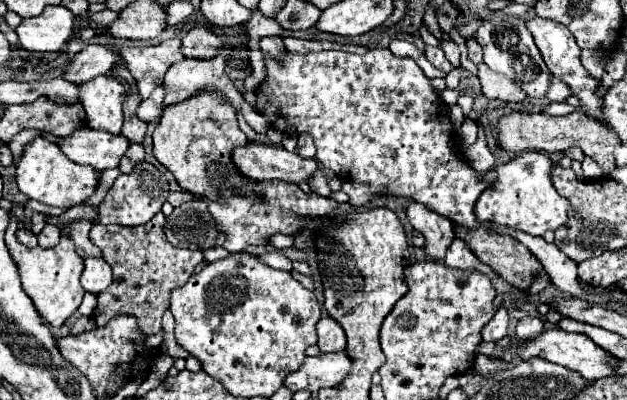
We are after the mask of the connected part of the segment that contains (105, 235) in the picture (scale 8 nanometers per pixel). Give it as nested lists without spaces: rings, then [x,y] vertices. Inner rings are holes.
[[[162,213],[140,227],[94,223],[90,239],[102,249],[104,261],[114,273],[112,285],[98,293],[98,307],[94,311],[96,325],[106,325],[118,313],[130,313],[138,317],[138,325],[144,333],[158,333],[162,329],[162,315],[170,307],[170,291],[182,287],[190,279],[194,267],[204,261],[202,251],[188,251],[168,243]]]

